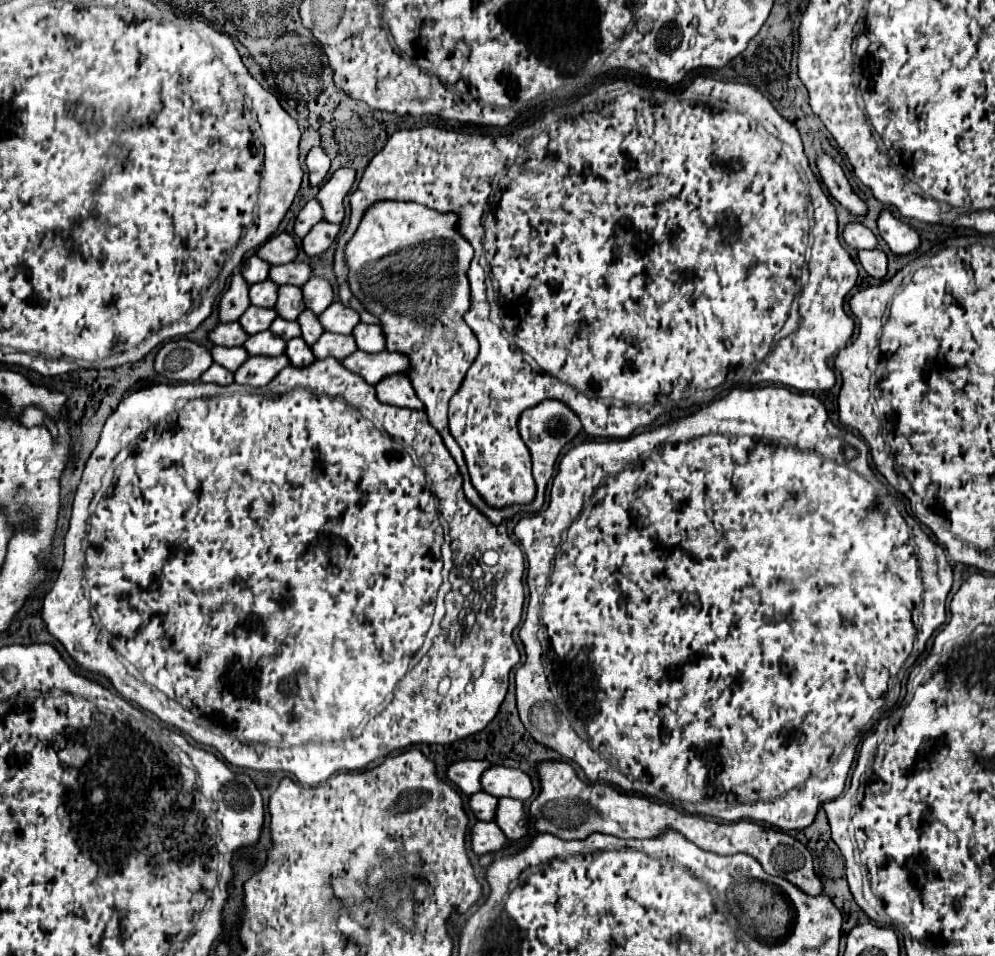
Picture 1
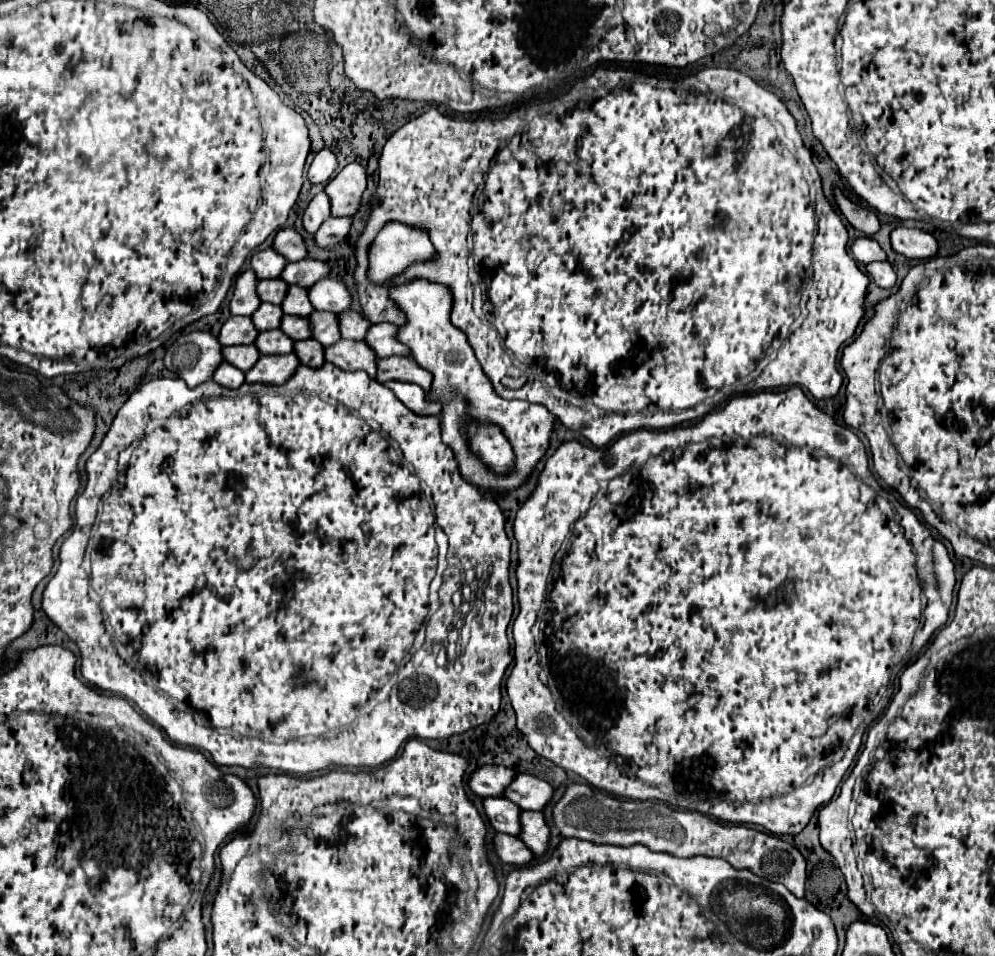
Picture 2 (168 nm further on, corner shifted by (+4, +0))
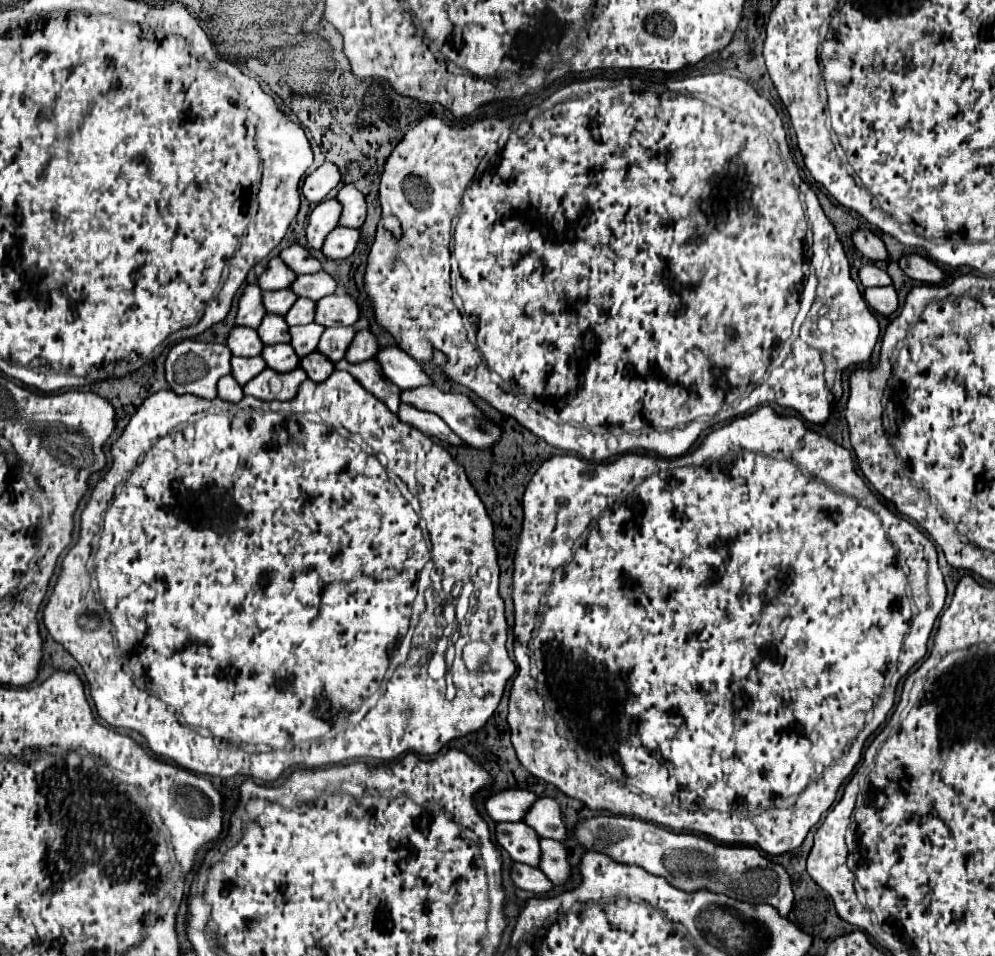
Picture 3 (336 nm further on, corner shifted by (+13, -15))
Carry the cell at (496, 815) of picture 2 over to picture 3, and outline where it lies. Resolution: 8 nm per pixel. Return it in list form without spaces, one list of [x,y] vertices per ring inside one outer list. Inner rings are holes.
[[[522,821],[496,823],[496,841],[518,863],[538,865],[538,835]]]

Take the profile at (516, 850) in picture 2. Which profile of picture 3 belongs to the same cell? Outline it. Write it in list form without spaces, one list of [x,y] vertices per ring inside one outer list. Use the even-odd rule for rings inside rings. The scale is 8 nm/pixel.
[[[512,863],[510,879],[518,889],[526,889],[536,895],[552,889],[552,883],[546,879],[546,875],[542,875],[542,871],[538,871],[538,867],[530,867],[524,863]]]

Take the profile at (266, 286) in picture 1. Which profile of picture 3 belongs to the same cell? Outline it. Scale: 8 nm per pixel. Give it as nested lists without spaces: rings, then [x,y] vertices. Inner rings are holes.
[[[278,289],[278,291],[264,291],[262,293],[266,313],[274,313],[274,315],[286,315],[286,311],[290,309],[290,305],[294,305],[296,299],[298,297],[290,289]]]

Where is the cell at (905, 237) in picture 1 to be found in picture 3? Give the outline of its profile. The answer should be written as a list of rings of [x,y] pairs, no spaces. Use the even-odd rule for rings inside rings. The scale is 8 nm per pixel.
[[[920,253],[902,255],[898,259],[898,265],[908,277],[912,277],[916,281],[922,281],[922,283],[932,283],[934,285],[934,283],[942,281],[942,277],[944,277],[944,273],[938,269],[938,265],[932,263],[930,259],[926,259],[924,255],[920,255]]]

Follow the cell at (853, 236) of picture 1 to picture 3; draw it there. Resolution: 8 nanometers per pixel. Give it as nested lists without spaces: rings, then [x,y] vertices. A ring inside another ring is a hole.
[[[862,265],[858,271],[858,277],[860,277],[864,287],[876,287],[876,285],[890,285],[892,283],[888,273],[876,265]]]

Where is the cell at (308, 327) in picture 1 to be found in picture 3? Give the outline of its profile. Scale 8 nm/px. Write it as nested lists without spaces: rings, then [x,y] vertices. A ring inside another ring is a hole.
[[[330,327],[322,333],[320,341],[318,341],[318,353],[322,353],[324,357],[328,357],[332,363],[340,361],[354,337],[356,329],[354,327]]]

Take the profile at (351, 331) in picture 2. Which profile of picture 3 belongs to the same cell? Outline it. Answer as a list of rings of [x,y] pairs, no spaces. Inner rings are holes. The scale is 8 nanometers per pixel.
[[[358,331],[346,351],[346,361],[350,363],[360,363],[360,361],[366,361],[366,359],[372,359],[378,351],[378,343],[376,343],[376,337],[370,333],[370,331]]]

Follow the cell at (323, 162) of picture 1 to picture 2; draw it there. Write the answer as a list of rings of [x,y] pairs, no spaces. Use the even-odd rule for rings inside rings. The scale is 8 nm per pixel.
[[[323,148],[311,162],[311,168],[309,168],[309,180],[311,184],[321,184],[321,182],[329,182],[329,178],[333,176],[337,168],[337,156],[329,150],[329,148]]]

